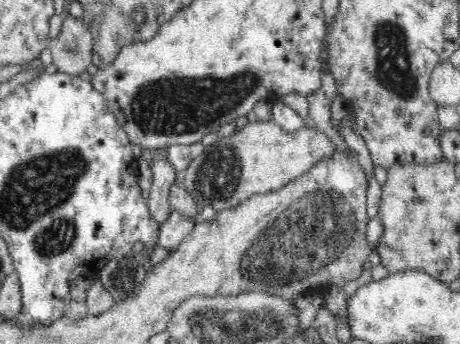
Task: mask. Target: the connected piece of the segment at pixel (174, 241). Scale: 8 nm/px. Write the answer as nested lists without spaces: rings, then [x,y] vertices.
[[[172,209],[167,221],[159,225],[157,245],[160,250],[167,253],[179,247],[185,236],[193,231],[195,223],[189,216]]]

